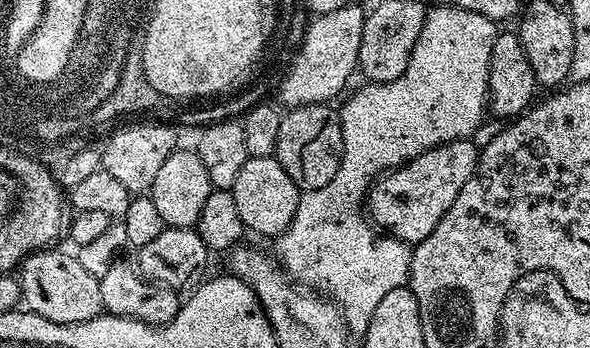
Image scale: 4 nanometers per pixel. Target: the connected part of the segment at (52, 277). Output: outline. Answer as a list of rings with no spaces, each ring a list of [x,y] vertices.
[[[51,248],[32,254],[19,267],[17,281],[26,309],[54,323],[83,323],[98,317],[103,310],[99,278],[87,272],[76,255],[58,250]]]

